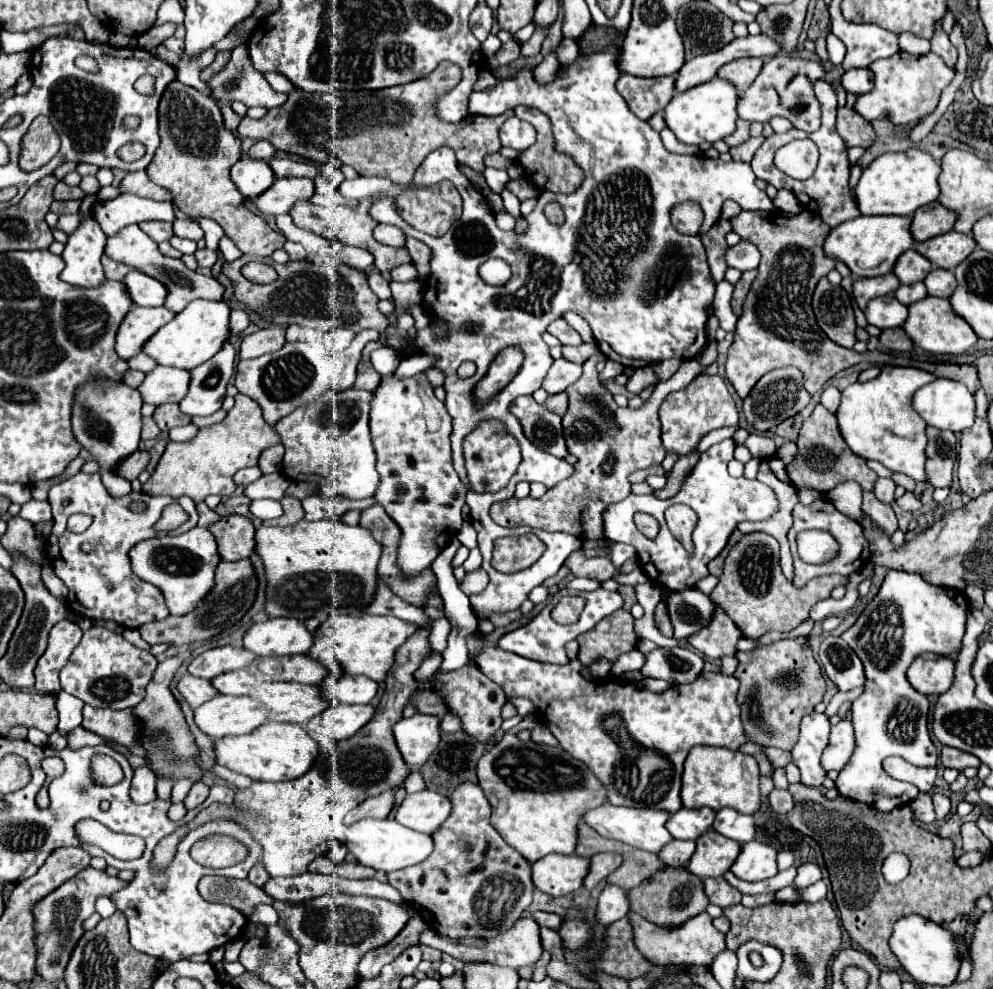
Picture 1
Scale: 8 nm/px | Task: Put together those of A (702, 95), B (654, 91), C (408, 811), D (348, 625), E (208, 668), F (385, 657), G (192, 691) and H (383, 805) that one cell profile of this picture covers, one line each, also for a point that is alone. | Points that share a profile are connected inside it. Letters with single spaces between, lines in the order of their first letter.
A
B
C
D F
E
G
H

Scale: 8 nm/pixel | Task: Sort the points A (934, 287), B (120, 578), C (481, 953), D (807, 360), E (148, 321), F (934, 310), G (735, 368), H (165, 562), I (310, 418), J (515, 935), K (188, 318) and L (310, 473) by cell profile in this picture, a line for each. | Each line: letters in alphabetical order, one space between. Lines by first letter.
A
B
C J
D G
E
F
H
I L
K

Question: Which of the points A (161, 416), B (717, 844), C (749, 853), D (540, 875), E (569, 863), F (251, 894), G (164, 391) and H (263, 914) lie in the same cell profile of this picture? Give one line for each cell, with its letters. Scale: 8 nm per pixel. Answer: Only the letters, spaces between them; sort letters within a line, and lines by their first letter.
A
B
C
D E
F
G
H

